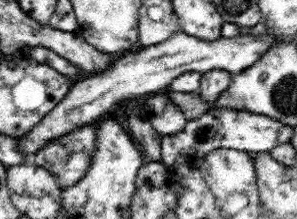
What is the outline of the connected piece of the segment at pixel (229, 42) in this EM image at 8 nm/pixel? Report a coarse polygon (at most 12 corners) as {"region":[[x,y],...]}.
{"region":[[183,31],[124,53],[76,81],[17,139],[30,162],[59,139],[162,93],[179,75],[233,75],[274,42],[259,33],[215,41]]}

